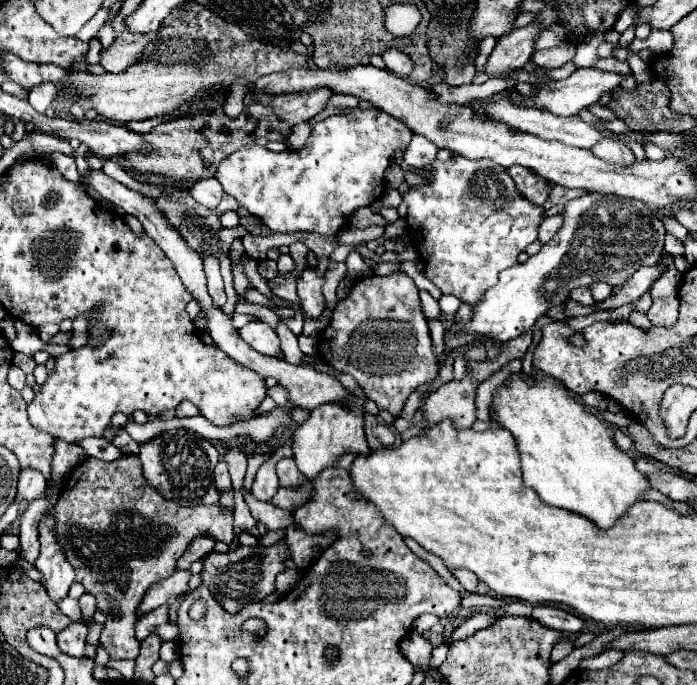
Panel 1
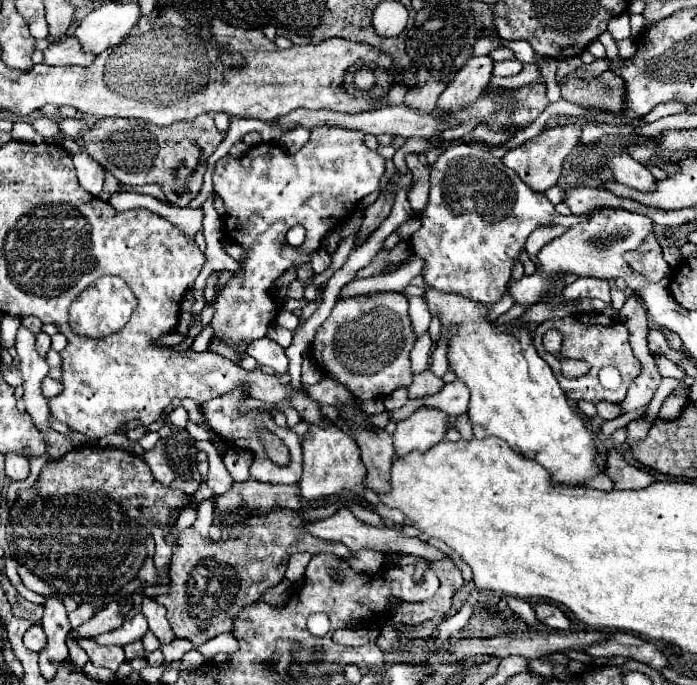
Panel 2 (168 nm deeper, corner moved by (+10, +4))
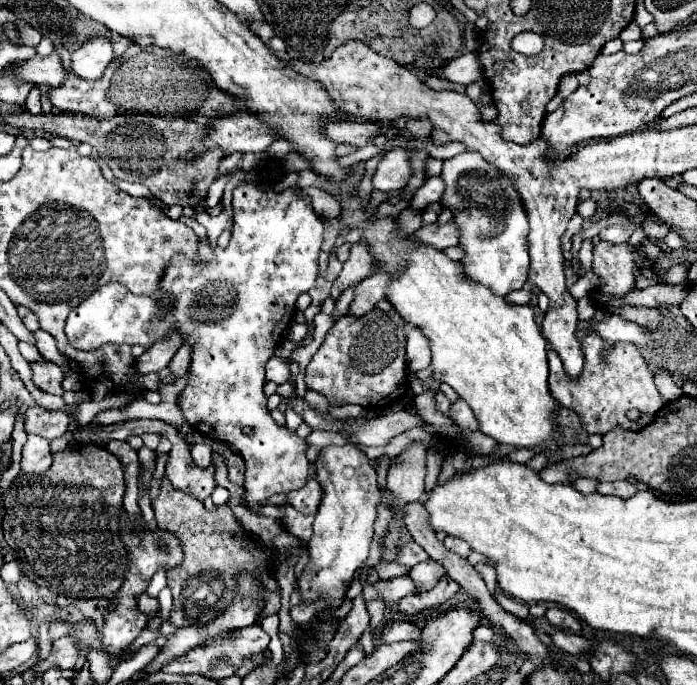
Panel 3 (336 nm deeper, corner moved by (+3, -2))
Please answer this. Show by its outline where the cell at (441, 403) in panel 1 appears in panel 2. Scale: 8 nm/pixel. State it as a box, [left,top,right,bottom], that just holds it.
[392,409,450,457]

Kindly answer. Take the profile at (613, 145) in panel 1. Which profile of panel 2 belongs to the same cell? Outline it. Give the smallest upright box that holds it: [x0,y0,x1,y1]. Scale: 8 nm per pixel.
[608,153,656,191]

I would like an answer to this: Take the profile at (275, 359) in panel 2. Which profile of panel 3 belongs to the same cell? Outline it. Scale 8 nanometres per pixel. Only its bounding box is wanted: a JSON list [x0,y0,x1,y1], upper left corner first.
[267,355,289,385]

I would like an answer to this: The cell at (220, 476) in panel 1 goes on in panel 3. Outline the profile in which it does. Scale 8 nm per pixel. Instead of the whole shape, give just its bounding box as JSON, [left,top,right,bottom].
[190,443,211,469]

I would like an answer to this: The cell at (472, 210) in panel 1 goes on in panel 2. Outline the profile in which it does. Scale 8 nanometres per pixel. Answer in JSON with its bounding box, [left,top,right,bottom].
[410,145,588,305]

